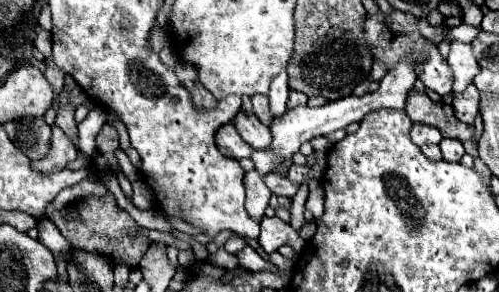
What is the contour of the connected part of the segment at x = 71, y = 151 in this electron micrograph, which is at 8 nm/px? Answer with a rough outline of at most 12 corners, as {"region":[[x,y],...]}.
{"region":[[57,125],[47,157],[33,161],[45,173],[61,171],[75,161],[77,147]]}

